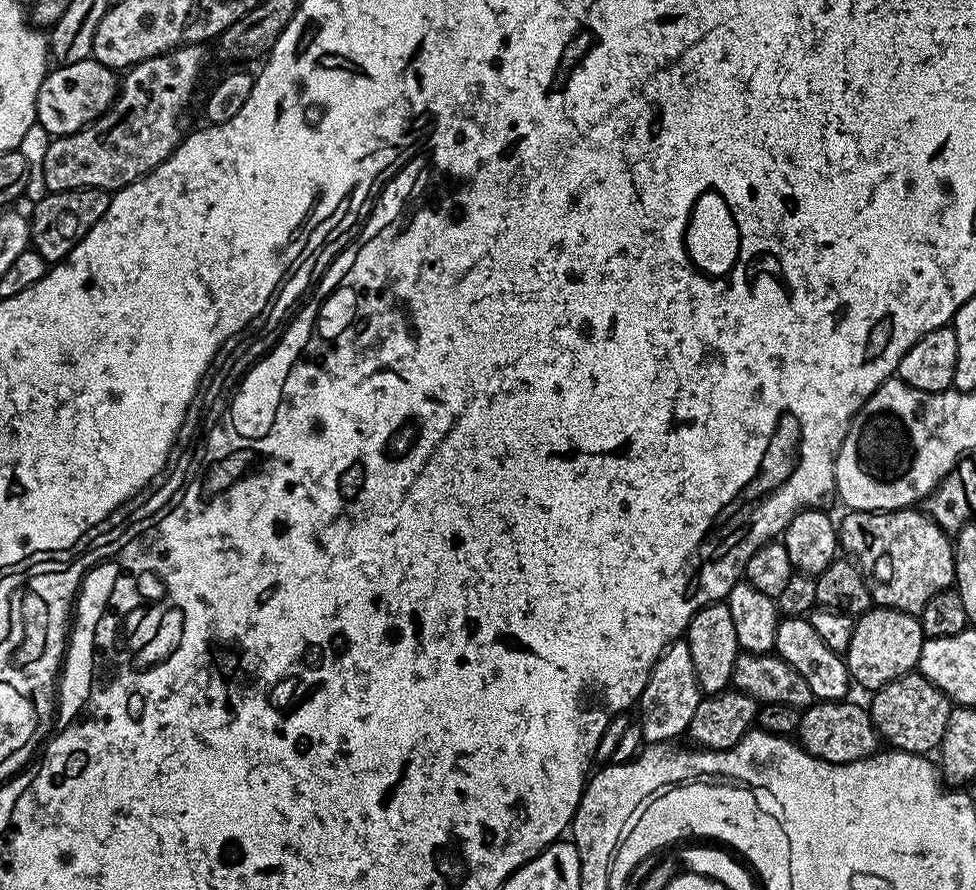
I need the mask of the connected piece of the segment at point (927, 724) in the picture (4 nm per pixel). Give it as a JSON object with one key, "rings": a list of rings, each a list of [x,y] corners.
{"rings":[[[919,670],[894,678],[894,682],[875,689],[871,696],[872,704],[867,705],[867,710],[881,741],[889,749],[917,754],[932,754],[939,749],[954,705],[947,694],[938,690],[938,686],[934,686],[934,682],[926,679]]]}

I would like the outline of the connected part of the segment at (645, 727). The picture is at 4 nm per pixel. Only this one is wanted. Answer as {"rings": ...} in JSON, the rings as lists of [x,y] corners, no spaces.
{"rings":[[[687,639],[673,640],[652,668],[652,676],[646,682],[638,701],[638,709],[640,708],[638,723],[645,741],[683,737],[688,731],[690,718],[694,718],[694,706],[698,706],[701,695]]]}

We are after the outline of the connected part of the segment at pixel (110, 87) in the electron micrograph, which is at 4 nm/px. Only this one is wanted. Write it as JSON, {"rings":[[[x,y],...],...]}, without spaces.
{"rings":[[[86,59],[73,64],[61,64],[53,67],[47,73],[38,90],[36,123],[40,128],[44,127],[49,137],[69,136],[85,128],[89,122],[96,120],[103,112],[116,101],[118,91],[118,76],[113,69],[102,66],[94,59]]]}

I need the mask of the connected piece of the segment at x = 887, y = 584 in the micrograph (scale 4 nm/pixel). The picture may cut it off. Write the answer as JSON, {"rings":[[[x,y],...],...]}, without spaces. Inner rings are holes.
{"rings":[[[915,507],[897,508],[894,512],[858,512],[855,510],[845,511],[844,517],[838,520],[838,535],[840,537],[840,548],[843,549],[851,559],[860,565],[861,569],[866,573],[866,579],[872,589],[873,605],[881,608],[897,608],[903,612],[918,614],[926,606],[926,602],[930,602],[930,598],[934,598],[934,594],[938,594],[942,590],[953,587],[956,583],[956,554],[954,551],[953,541],[950,539],[949,533],[943,528],[936,525],[935,520],[923,511],[916,512]]]}

